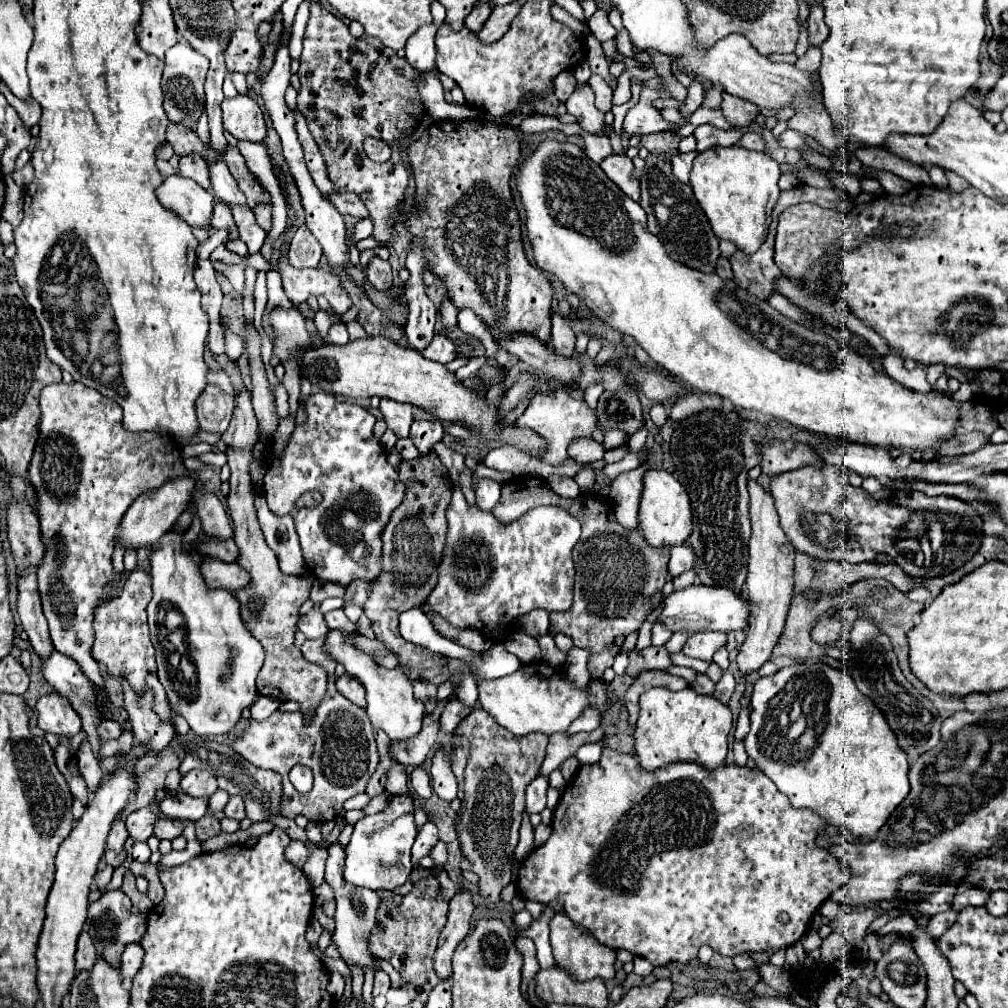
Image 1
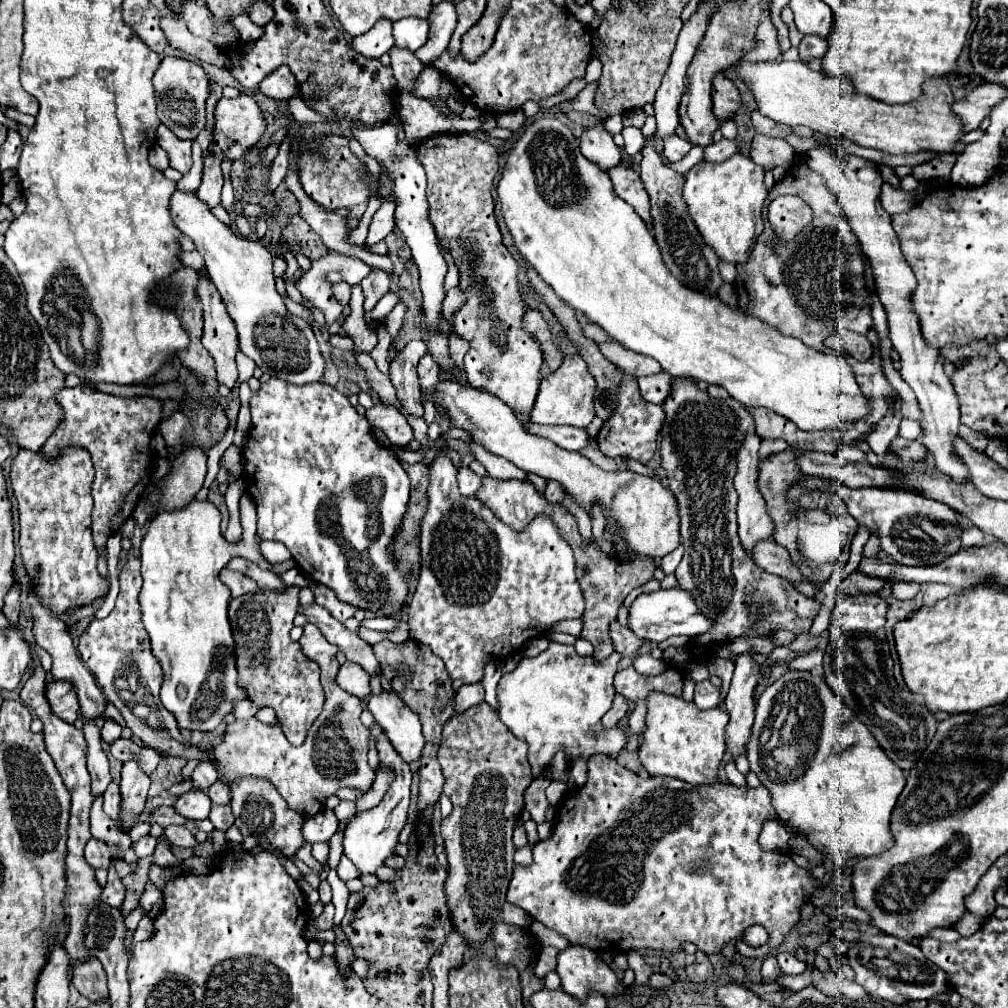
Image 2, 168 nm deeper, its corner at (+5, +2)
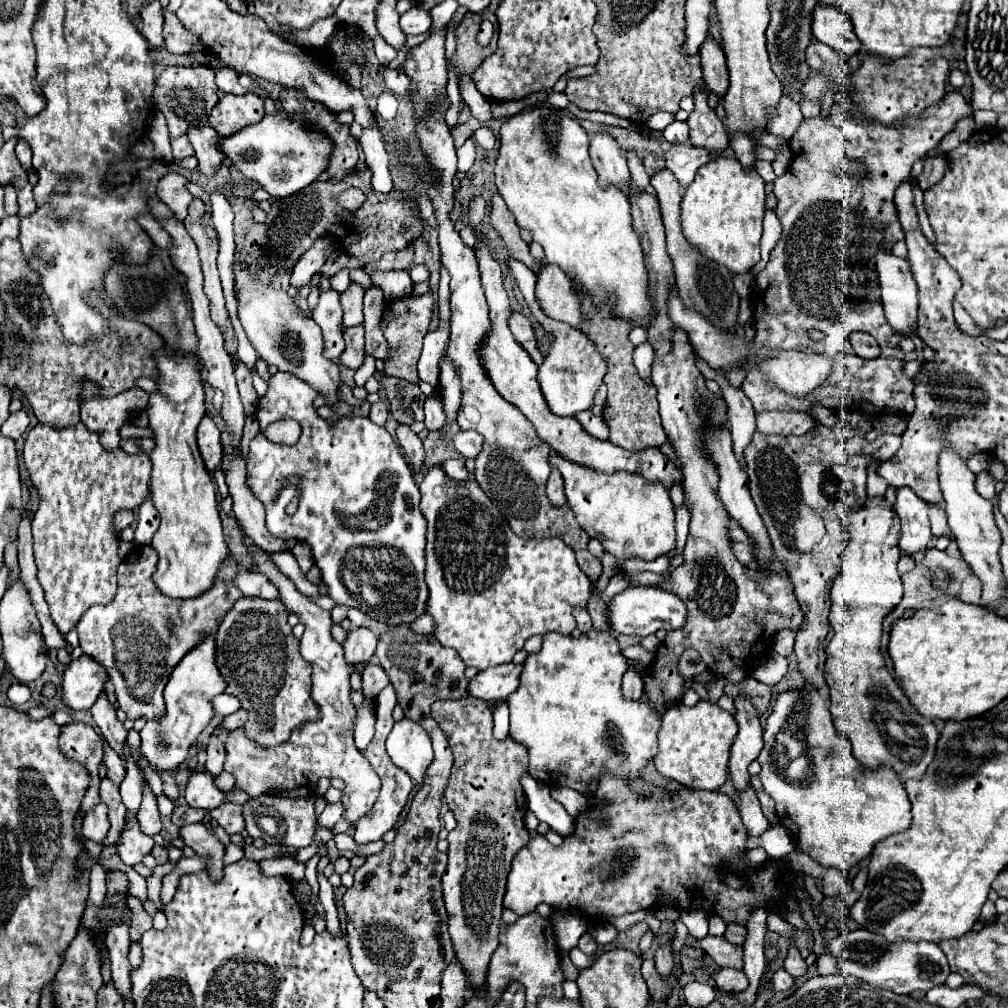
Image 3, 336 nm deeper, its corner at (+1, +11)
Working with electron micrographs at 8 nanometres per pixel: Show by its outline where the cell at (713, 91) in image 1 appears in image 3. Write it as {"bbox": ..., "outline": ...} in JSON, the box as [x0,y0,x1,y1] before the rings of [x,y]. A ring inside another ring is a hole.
{"bbox":[688,90,728,154],"outline":[[[696,90],[694,92],[696,108],[688,116],[690,144],[696,148],[704,148],[712,154],[720,154],[728,148],[728,134],[716,112],[710,110],[706,102],[708,102],[708,94]]]}

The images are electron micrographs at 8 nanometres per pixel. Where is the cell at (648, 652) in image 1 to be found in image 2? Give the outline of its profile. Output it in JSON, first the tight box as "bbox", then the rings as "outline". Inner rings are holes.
{"bbox":[610,621,644,657],"outline":[[[618,621],[610,625],[610,637],[614,641],[614,649],[624,657],[634,657],[638,649],[644,645],[640,637],[636,637],[628,627],[622,627]]]}

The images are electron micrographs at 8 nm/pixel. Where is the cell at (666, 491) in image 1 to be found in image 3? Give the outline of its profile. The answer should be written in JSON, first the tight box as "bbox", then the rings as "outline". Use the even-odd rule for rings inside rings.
{"bbox":[550,454,676,562],"outline":[[[558,454],[550,456],[550,466],[558,468],[566,484],[566,502],[588,536],[600,538],[606,552],[624,562],[628,558],[656,560],[676,546],[674,506],[662,484],[650,484],[642,476],[616,472],[602,474],[576,462],[568,462]]]}

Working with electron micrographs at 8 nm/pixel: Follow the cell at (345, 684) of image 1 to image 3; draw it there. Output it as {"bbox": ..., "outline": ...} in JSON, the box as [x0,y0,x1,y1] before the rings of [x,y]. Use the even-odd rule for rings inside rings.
{"bbox":[342,628,378,664],"outline":[[[350,628],[348,636],[342,644],[344,654],[346,654],[346,662],[348,664],[358,664],[358,662],[366,662],[372,658],[372,654],[376,652],[376,644],[378,644],[378,636],[370,630],[370,628]]]}

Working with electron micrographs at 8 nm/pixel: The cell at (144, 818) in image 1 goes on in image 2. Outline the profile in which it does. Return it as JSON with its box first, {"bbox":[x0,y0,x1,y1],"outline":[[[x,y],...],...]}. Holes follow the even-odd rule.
{"bbox":[148,807,186,827],"outline":[[[156,807],[152,813],[150,813],[150,819],[148,819],[150,825],[160,825],[160,827],[168,827],[168,825],[184,825],[186,819],[182,815],[178,815],[172,807]]]}

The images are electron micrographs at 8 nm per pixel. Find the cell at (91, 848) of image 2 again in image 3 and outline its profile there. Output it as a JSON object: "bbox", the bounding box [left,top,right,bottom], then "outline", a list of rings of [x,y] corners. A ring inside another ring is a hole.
{"bbox":[82,802,110,844],"outline":[[[98,802],[92,810],[88,810],[84,814],[84,826],[82,826],[82,832],[84,836],[96,840],[98,844],[104,840],[106,832],[110,828],[110,822],[108,822],[108,808],[104,802]]]}

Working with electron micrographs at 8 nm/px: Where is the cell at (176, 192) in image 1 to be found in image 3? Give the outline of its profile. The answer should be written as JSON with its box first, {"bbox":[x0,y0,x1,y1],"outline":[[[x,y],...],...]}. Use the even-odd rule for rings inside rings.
{"bbox":[234,264,342,406],"outline":[[[240,264],[240,270],[234,272],[234,282],[236,286],[240,286],[238,316],[258,356],[268,364],[274,364],[280,372],[294,374],[310,384],[324,396],[328,406],[338,404],[338,390],[342,386],[342,380],[338,364],[322,356],[324,342],[320,336],[320,326],[308,314],[304,314],[284,290],[274,290],[268,282],[262,282],[248,270],[246,264]]]}

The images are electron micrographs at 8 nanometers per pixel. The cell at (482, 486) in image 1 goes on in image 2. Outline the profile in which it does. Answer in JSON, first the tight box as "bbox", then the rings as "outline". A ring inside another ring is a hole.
{"bbox":[458,467,482,497],"outline":[[[460,467],[458,471],[458,485],[460,485],[460,493],[466,497],[476,497],[480,485],[482,485],[482,477],[478,477],[472,469],[468,467]]]}

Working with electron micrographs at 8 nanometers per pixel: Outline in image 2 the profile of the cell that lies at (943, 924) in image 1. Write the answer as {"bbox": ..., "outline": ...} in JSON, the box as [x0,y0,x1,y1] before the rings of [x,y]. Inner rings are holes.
{"bbox":[952,913,982,937],"outline":[[[964,913],[952,927],[962,935],[962,937],[968,937],[968,935],[972,935],[978,927],[980,927],[980,923],[982,923],[982,919],[980,917],[974,917],[972,913]]]}

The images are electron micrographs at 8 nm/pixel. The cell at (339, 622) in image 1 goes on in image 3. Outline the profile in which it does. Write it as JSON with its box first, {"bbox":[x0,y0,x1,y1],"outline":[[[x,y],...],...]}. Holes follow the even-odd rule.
{"bbox":[410,614,436,634],"outline":[[[426,614],[426,616],[422,616],[422,618],[418,618],[410,628],[414,630],[414,632],[418,632],[418,634],[434,634],[434,628],[436,624],[432,622],[432,618]]]}

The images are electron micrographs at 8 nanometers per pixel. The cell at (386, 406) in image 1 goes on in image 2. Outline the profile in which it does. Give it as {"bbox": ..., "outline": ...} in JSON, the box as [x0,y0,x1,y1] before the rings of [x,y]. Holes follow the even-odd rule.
{"bbox":[366,401,414,447],"outline":[[[378,401],[376,405],[372,405],[366,411],[366,419],[370,421],[372,427],[380,429],[390,439],[392,445],[406,447],[414,439],[412,437],[412,427],[408,425],[406,417],[394,405]]]}

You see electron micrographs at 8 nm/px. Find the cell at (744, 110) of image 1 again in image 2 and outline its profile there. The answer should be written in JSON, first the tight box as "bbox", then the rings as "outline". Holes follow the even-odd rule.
{"bbox":[712,73,742,119],"outline":[[[718,73],[714,77],[712,101],[714,101],[714,115],[718,119],[732,119],[742,107],[740,91],[728,77],[724,77],[724,73]]]}

